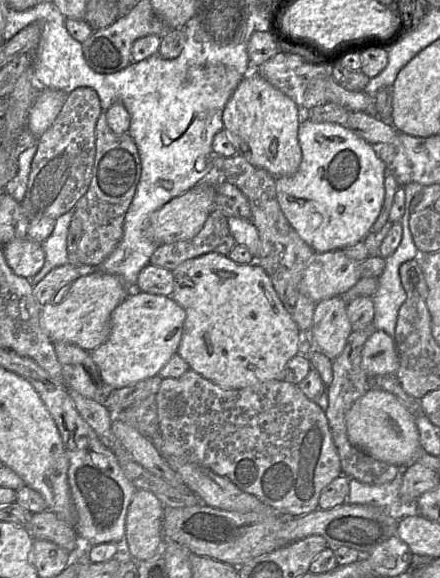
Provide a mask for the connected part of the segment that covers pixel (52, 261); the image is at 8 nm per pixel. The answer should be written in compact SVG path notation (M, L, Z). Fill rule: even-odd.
M69 211L55 220L51 235L42 243L45 261L41 270L30 279L33 285L40 282L52 269L68 263L67 234L74 212Z

